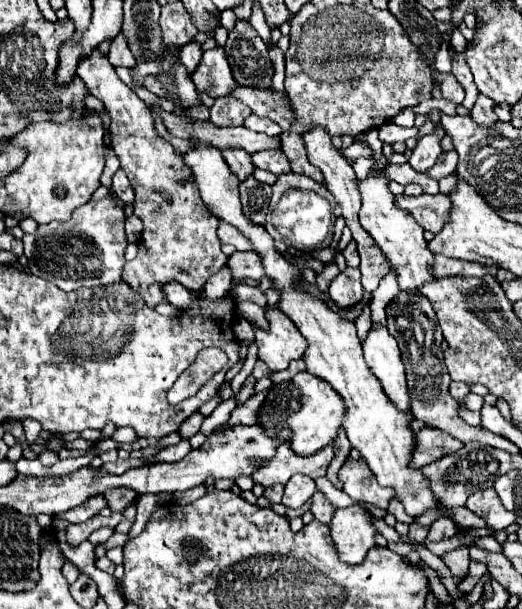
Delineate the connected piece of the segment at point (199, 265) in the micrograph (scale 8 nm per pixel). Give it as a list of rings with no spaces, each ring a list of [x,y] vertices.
[[[95,50],[89,58],[81,60],[77,74],[89,92],[105,104],[111,116],[111,148],[121,162],[121,170],[131,180],[135,190],[133,212],[143,222],[141,240],[137,244],[139,252],[135,260],[123,268],[123,282],[139,292],[153,309],[165,300],[161,286],[171,280],[181,282],[189,290],[201,290],[207,278],[221,270],[227,256],[221,252],[217,238],[219,218],[203,206],[199,190],[195,190],[195,182],[191,182],[191,172],[183,166],[183,154],[155,132],[151,110],[121,82],[107,56]]]

